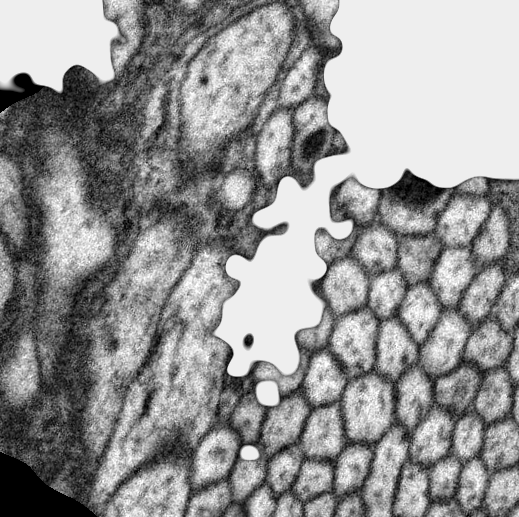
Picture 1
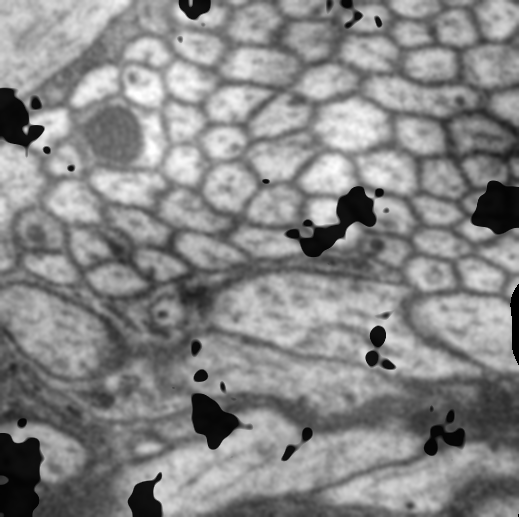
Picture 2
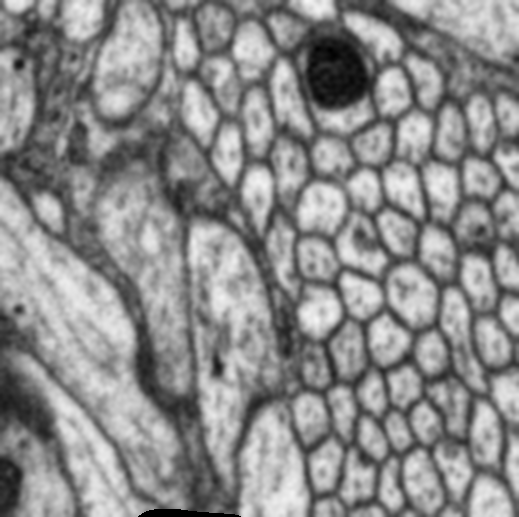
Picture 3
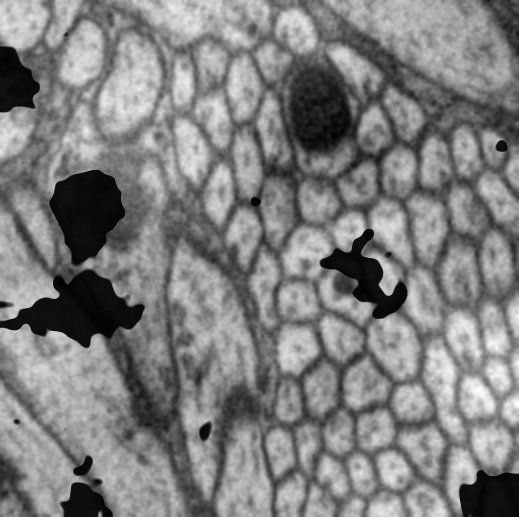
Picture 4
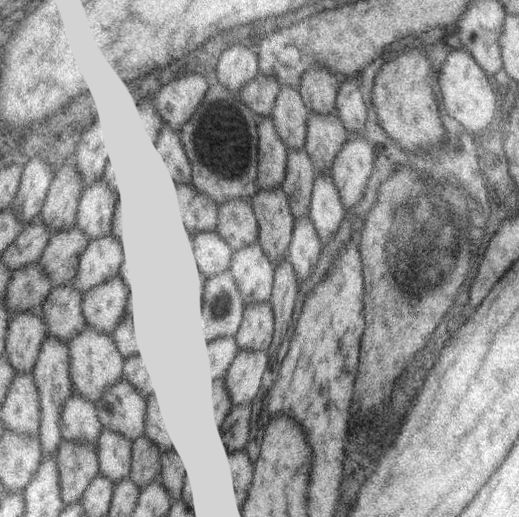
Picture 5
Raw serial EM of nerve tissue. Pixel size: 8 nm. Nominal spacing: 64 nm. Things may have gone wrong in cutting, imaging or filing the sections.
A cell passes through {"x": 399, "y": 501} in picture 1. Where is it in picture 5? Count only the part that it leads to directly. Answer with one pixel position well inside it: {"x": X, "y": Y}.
{"x": 20, "y": 414}

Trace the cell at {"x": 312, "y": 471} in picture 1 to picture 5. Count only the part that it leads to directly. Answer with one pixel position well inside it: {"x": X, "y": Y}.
{"x": 114, "y": 453}

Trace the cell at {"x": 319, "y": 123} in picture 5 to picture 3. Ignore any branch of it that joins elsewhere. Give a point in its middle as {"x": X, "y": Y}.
{"x": 218, "y": 72}

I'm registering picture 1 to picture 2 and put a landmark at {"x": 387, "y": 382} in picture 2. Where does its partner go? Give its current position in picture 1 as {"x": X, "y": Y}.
{"x": 121, "y": 384}

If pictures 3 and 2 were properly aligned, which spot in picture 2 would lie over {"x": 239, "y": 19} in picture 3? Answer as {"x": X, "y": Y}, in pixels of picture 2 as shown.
{"x": 31, "y": 200}

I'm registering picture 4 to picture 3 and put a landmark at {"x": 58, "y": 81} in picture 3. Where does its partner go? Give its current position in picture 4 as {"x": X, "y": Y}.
{"x": 55, "y": 113}

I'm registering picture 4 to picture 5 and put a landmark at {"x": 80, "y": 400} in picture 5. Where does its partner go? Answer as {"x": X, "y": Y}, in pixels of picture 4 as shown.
{"x": 410, "y": 375}

